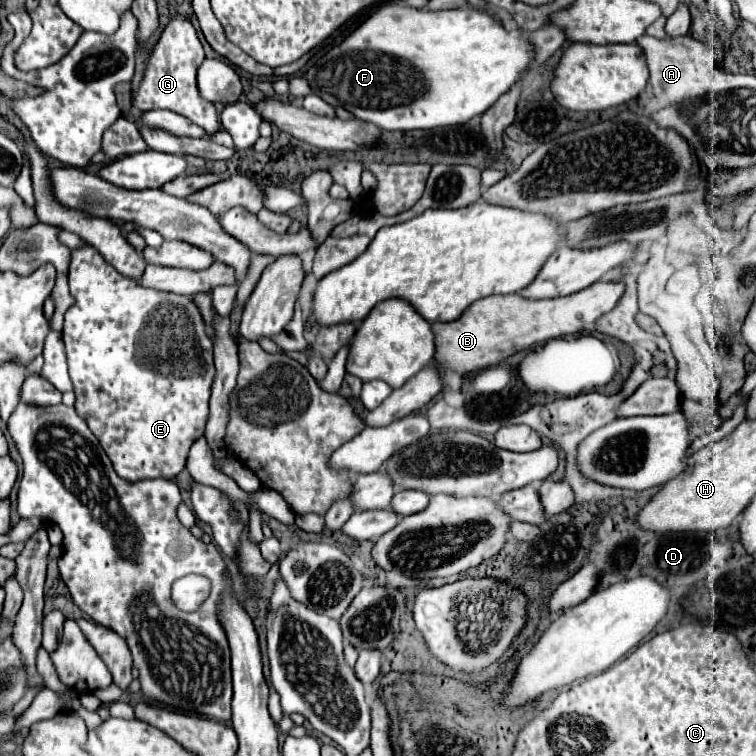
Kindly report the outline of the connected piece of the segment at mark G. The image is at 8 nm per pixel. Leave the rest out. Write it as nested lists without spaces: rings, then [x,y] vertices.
[[[173,18],[161,32],[151,56],[147,58],[143,80],[137,88],[137,92],[133,94],[133,108],[141,110],[141,112],[155,110],[155,108],[171,110],[175,114],[189,118],[197,126],[201,126],[205,130],[207,138],[211,138],[215,132],[219,132],[221,122],[219,122],[219,114],[217,114],[215,106],[211,102],[205,102],[197,94],[195,74],[203,60],[205,60],[205,52],[203,52],[203,46],[197,38],[193,24],[187,18]]]

